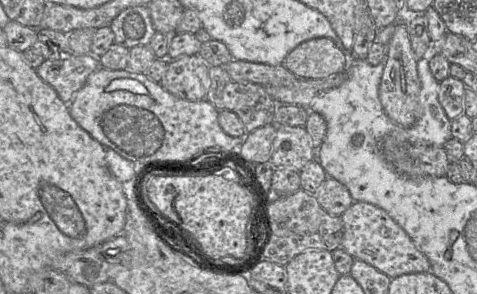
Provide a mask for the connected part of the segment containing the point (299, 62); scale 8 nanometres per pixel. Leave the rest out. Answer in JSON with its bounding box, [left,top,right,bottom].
[282,37,346,79]

